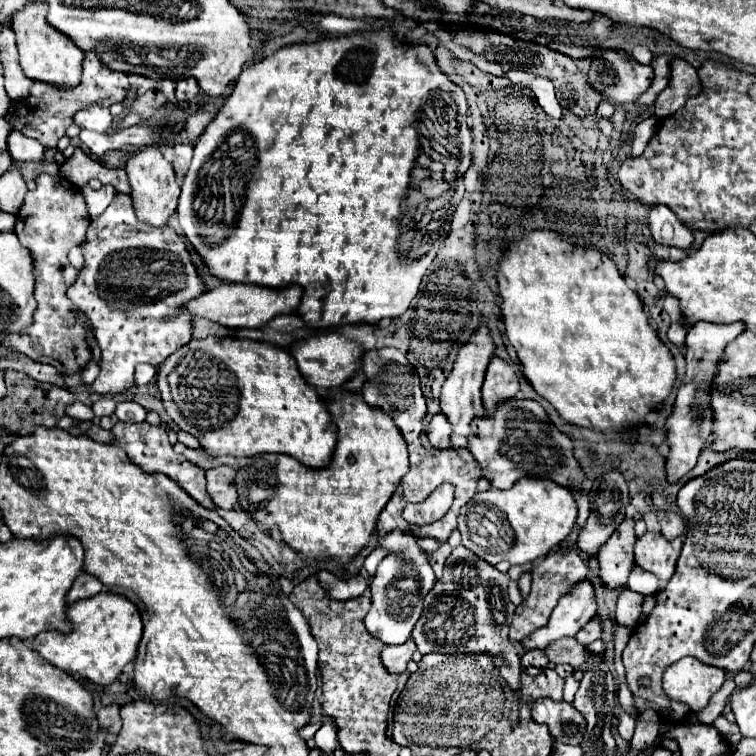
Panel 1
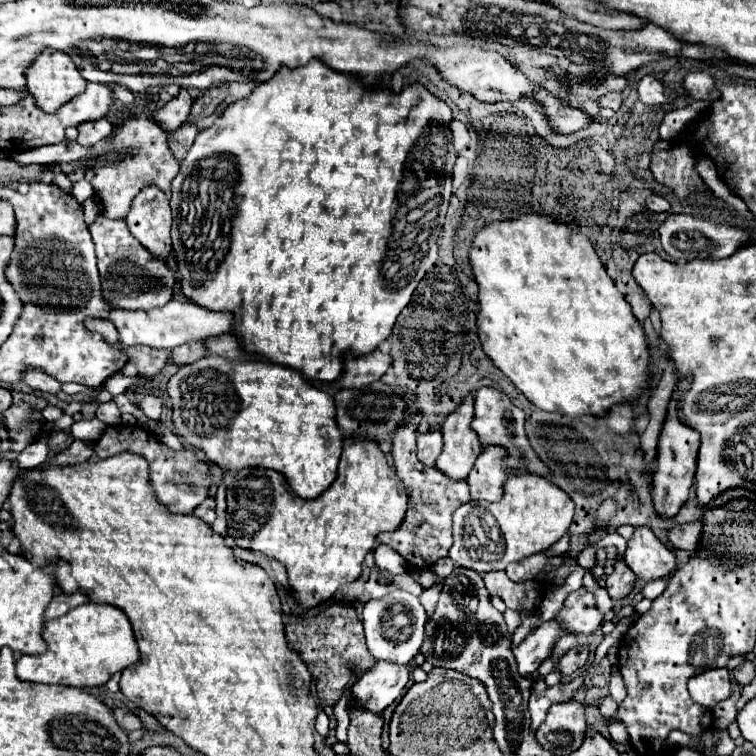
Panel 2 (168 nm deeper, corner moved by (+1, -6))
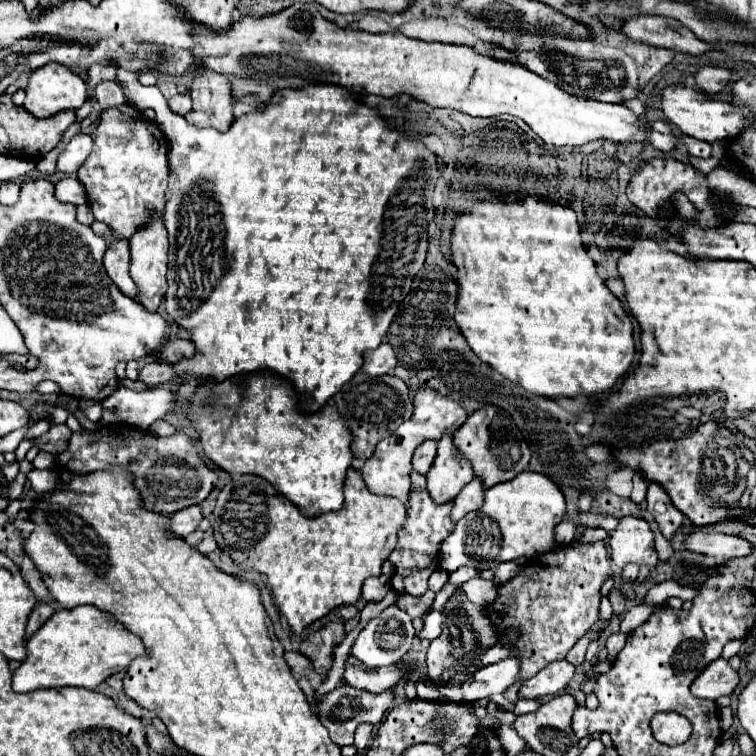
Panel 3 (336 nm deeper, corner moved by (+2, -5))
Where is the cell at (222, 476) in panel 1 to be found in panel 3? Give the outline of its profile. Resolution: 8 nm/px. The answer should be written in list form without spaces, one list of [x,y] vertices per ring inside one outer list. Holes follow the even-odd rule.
[[[187,507],[185,511],[177,511],[171,515],[171,529],[177,537],[187,537],[191,531],[197,529],[197,525],[201,523],[203,513],[201,507]]]

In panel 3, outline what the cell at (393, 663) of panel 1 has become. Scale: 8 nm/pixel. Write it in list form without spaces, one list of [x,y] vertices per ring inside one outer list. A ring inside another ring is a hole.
[[[337,687],[319,701],[317,717],[327,727],[333,743],[337,743],[339,747],[353,745],[353,733],[355,733],[357,725],[359,723],[373,723],[375,725],[375,723],[383,721],[383,715],[391,707],[393,699],[395,699],[393,691],[383,691],[381,695],[369,695],[369,691],[361,691],[357,687]]]

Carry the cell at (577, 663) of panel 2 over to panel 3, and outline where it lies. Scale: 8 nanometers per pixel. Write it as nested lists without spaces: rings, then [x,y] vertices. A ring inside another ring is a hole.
[[[561,659],[557,663],[549,663],[549,667],[545,667],[545,671],[537,673],[535,677],[531,677],[529,681],[525,681],[519,689],[519,697],[543,697],[543,695],[557,695],[563,693],[567,683],[571,681],[575,673],[575,665]]]

